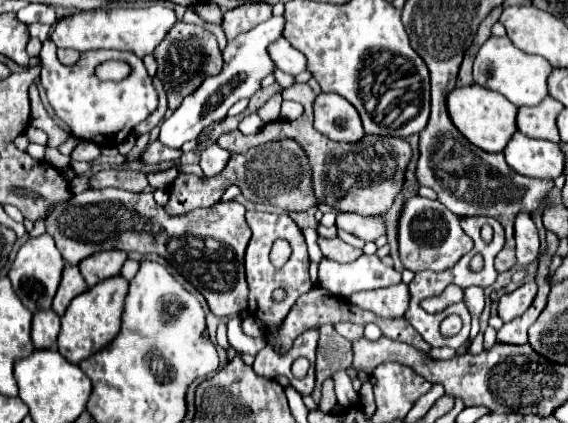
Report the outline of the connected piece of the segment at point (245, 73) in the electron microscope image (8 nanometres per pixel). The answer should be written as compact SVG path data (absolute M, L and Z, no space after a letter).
M272 17L272 19L256 25L252 31L242 33L234 41L230 41L226 45L226 49L222 51L222 57L224 57L222 73L218 73L216 77L206 77L204 83L200 85L200 89L196 89L192 95L188 95L182 101L182 105L168 119L164 119L164 123L160 125L160 137L158 137L160 143L170 149L180 149L186 141L198 139L204 129L222 121L226 117L228 109L238 99L244 99L244 97L250 99L262 87L262 79L266 75L272 75L276 69L272 57L268 57L268 45L272 45L272 41L280 39L282 33L284 33L284 17Z

